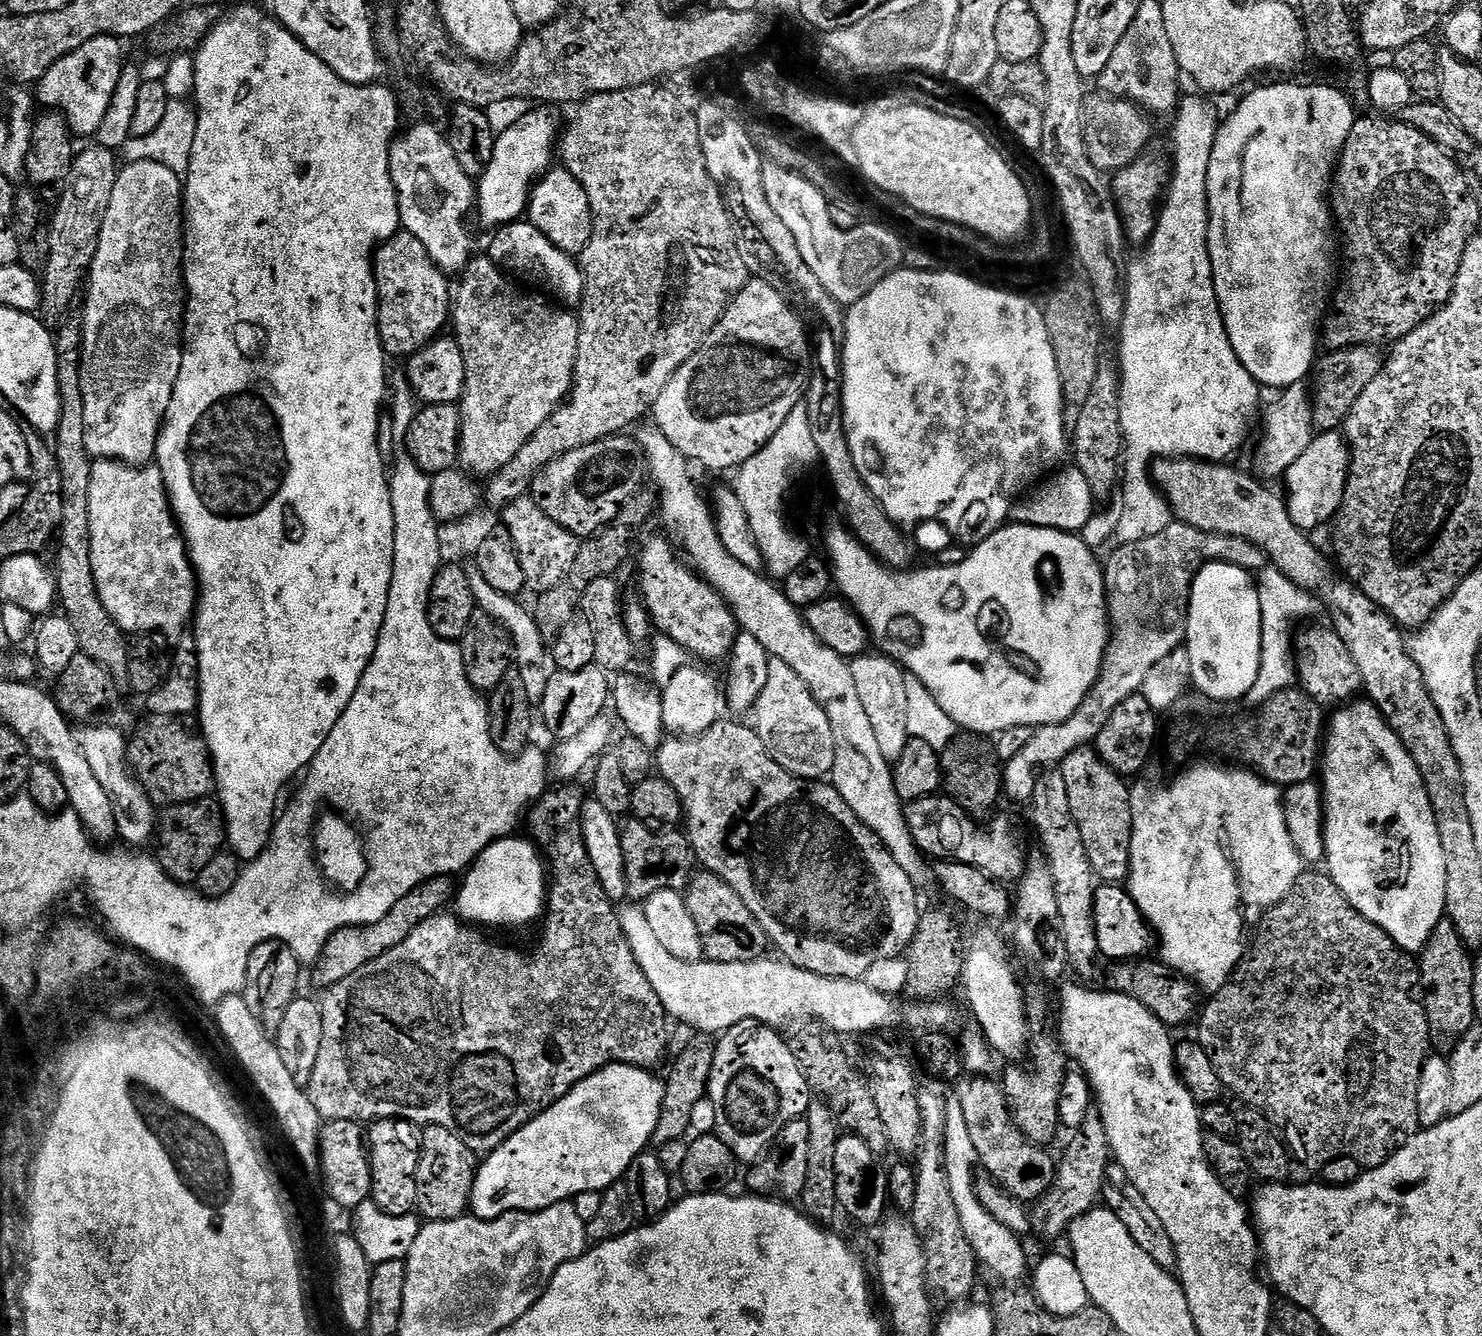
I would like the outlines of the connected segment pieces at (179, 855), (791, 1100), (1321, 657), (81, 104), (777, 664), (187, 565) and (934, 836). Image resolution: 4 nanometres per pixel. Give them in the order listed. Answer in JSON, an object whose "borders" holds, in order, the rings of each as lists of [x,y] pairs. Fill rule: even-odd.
{"borders":[[[[205,798],[169,807],[165,812],[168,813],[165,816],[163,813],[158,820],[159,863],[167,869],[172,879],[191,881],[202,870],[202,866],[206,866],[206,862],[225,847],[226,825],[223,811],[219,803]]],[[[747,1020],[738,1022],[716,1040],[706,1100],[709,1105],[712,1103],[716,1115],[715,1135],[730,1146],[744,1166],[761,1159],[775,1144],[780,1131],[792,1120],[803,1117],[814,1100],[789,1041],[780,1035],[766,1024]]],[[[1331,626],[1308,628],[1305,632],[1297,631],[1294,636],[1294,663],[1299,687],[1321,706],[1343,705],[1351,701],[1364,687],[1362,674],[1354,663],[1354,658],[1350,658],[1350,650],[1346,650],[1346,642],[1342,642],[1340,635]]],[[[98,36],[60,61],[54,62],[35,85],[35,99],[45,109],[55,110],[64,116],[73,137],[95,137],[96,131],[110,107],[110,100],[117,89],[119,76],[126,65],[124,48],[114,36]]],[[[771,659],[769,677],[754,707],[756,733],[762,738],[764,750],[778,766],[804,780],[827,777],[834,766],[836,739],[830,730],[830,718],[808,688],[786,662]]],[[[93,459],[92,473],[90,474],[90,562],[94,582],[98,586],[98,594],[102,598],[102,606],[114,618],[114,622],[125,634],[132,632],[161,632],[164,636],[176,640],[184,631],[189,631],[194,620],[194,613],[198,607],[198,581],[196,571],[192,569],[192,561],[188,558],[188,549],[185,545],[183,535],[177,525],[176,517],[168,502],[168,492],[164,488],[164,479],[160,469],[155,466],[137,466],[124,464],[121,460]]],[[[945,794],[911,801],[907,805],[906,815],[910,834],[925,857],[937,856],[935,859],[940,862],[969,864],[1001,882],[1016,882],[1024,875],[1024,848],[1020,845],[1020,836],[1015,826],[1006,817],[989,819],[988,828],[983,828],[980,825],[983,823],[969,816],[967,810]]]]}

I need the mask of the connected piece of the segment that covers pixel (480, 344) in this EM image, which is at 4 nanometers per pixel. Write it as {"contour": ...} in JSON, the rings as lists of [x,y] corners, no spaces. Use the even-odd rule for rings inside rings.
{"contour":[[[480,254],[469,260],[468,266],[464,269],[459,280],[460,289],[457,292],[455,289],[454,307],[450,312],[450,328],[456,331],[453,332],[454,339],[458,342],[458,346],[462,352],[462,362],[466,366],[464,392],[460,395],[458,401],[460,409],[460,450],[458,453],[458,464],[465,473],[471,474],[473,477],[479,478],[478,476],[481,476],[481,478],[487,478],[502,466],[506,466],[510,462],[510,458],[514,458],[514,454],[518,454],[518,450],[522,450],[522,446],[526,446],[526,442],[535,434],[538,426],[542,426],[542,422],[546,418],[550,418],[553,410],[564,403],[572,388],[572,371],[574,370],[576,351],[578,350],[580,322],[573,313],[572,316],[568,313],[571,311],[565,310],[563,307],[553,306],[551,303],[548,303],[549,305],[543,304],[542,301],[535,300],[534,297],[527,296],[524,292],[519,292],[515,288],[517,285],[501,269],[497,268],[495,262],[489,260],[487,255]]]}

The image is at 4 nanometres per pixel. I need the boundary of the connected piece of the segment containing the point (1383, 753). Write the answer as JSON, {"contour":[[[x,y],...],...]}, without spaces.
{"contour":[[[1356,698],[1345,703],[1339,710],[1333,711],[1326,724],[1326,735],[1322,740],[1322,803],[1324,806],[1324,854],[1323,859],[1328,860],[1327,875],[1338,886],[1338,890],[1360,911],[1370,922],[1374,922],[1381,928],[1392,941],[1409,954],[1423,952],[1434,926],[1445,919],[1446,913],[1446,854],[1442,854],[1442,838],[1438,838],[1438,822],[1434,818],[1432,803],[1428,797],[1428,791],[1424,785],[1422,774],[1410,758],[1410,750],[1398,738],[1398,734],[1380,714],[1380,709],[1375,704],[1364,698]]]}

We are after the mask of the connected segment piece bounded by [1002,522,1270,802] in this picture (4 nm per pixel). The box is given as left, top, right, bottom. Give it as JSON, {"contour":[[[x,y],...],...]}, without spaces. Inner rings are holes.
{"contour":[[[1173,522],[1162,530],[1162,534],[1154,534],[1150,538],[1142,538],[1133,544],[1120,544],[1103,561],[1104,569],[1104,597],[1108,600],[1108,648],[1104,651],[1104,664],[1100,668],[1100,676],[1094,682],[1088,697],[1078,706],[1078,710],[1070,718],[1057,724],[1041,724],[1031,733],[1032,736],[1020,752],[1007,757],[1002,768],[1002,792],[1012,800],[1031,801],[1038,773],[1059,765],[1060,761],[1068,757],[1068,753],[1076,748],[1091,745],[1096,735],[1106,726],[1109,714],[1118,706],[1118,702],[1126,702],[1126,698],[1137,695],[1142,686],[1142,678],[1150,669],[1162,662],[1166,654],[1185,643],[1184,631],[1188,625],[1188,599],[1192,589],[1192,578],[1197,571],[1206,564],[1229,564],[1238,566],[1242,570],[1256,574],[1261,568],[1269,567],[1268,555],[1262,548],[1254,546],[1254,542],[1246,542],[1246,538],[1234,538],[1226,534],[1210,534],[1198,530],[1189,524]]]}

